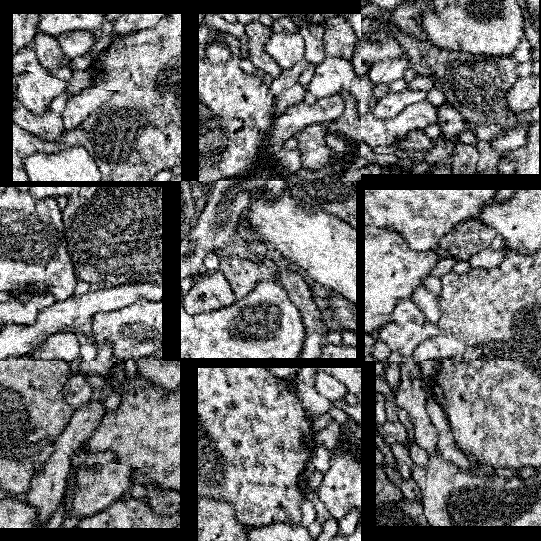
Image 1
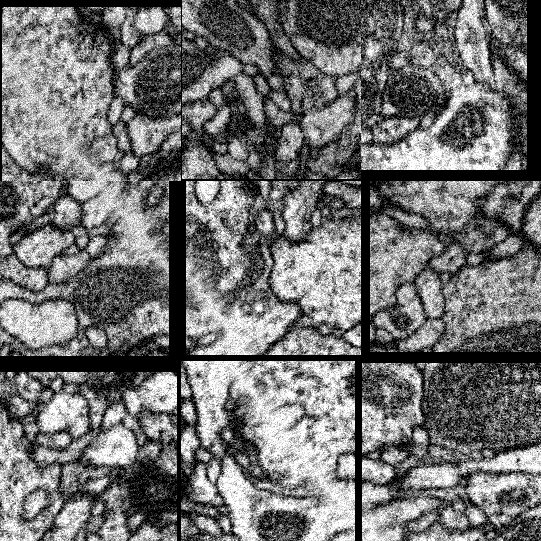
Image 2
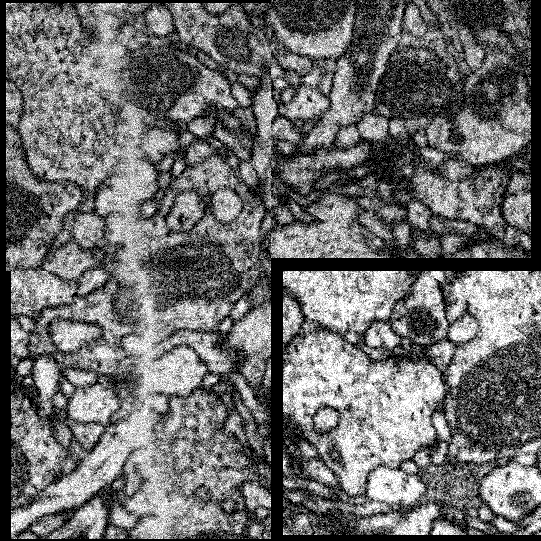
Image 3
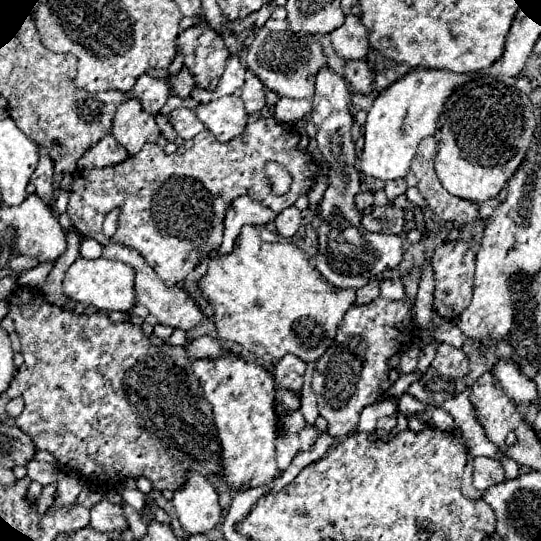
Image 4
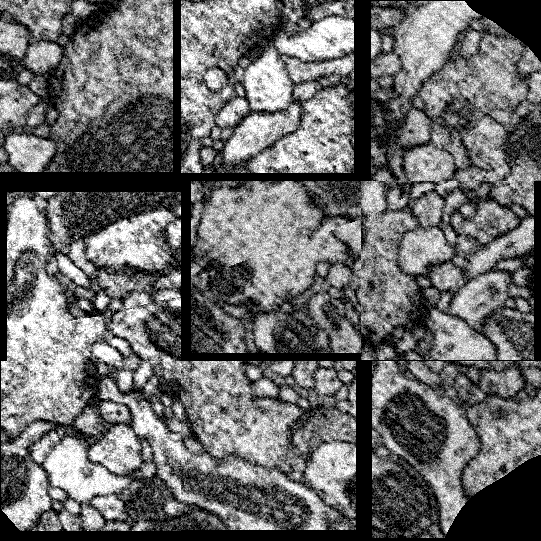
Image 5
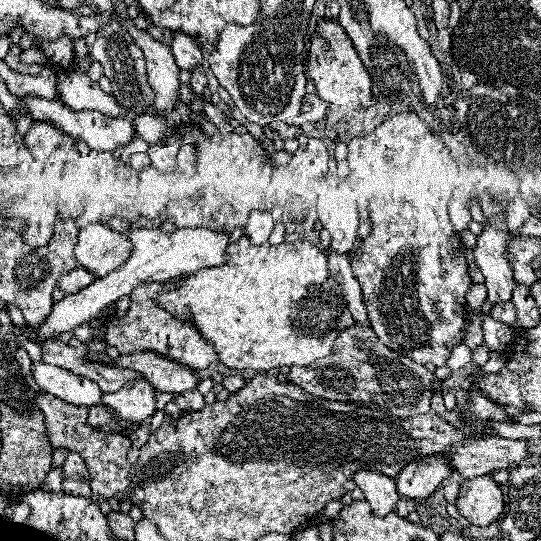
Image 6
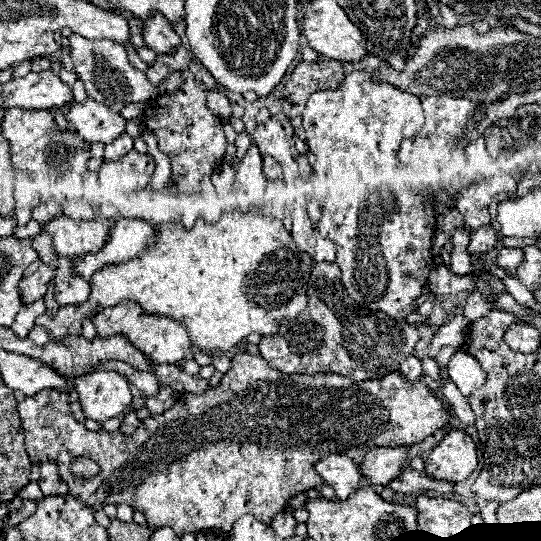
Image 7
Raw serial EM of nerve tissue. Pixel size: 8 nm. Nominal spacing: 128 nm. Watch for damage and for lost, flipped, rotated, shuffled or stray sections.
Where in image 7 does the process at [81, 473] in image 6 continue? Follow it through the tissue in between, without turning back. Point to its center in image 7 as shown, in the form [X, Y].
[51, 485]

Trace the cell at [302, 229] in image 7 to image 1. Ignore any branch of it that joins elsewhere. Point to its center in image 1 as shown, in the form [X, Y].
[164, 503]

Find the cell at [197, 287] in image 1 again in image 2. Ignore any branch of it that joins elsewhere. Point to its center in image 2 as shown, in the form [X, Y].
[391, 129]

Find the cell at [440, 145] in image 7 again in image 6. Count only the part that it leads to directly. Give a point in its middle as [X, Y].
[458, 212]

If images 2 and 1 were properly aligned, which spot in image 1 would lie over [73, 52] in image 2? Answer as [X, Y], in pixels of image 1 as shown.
[261, 408]

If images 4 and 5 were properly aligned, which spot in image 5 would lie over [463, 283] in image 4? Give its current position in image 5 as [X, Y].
[235, 444]

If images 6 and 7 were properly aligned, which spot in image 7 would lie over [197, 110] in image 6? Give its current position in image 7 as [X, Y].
[170, 83]

